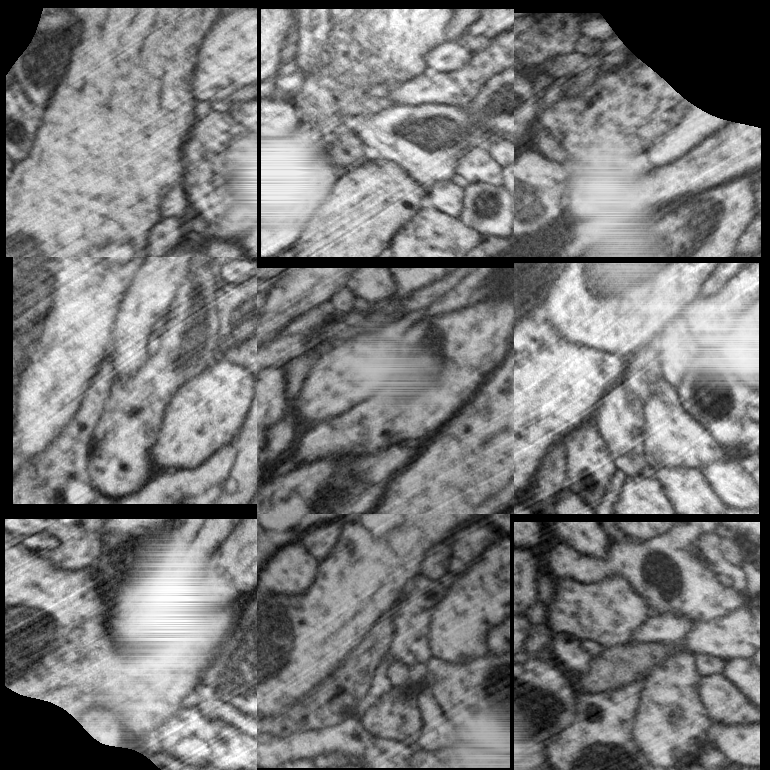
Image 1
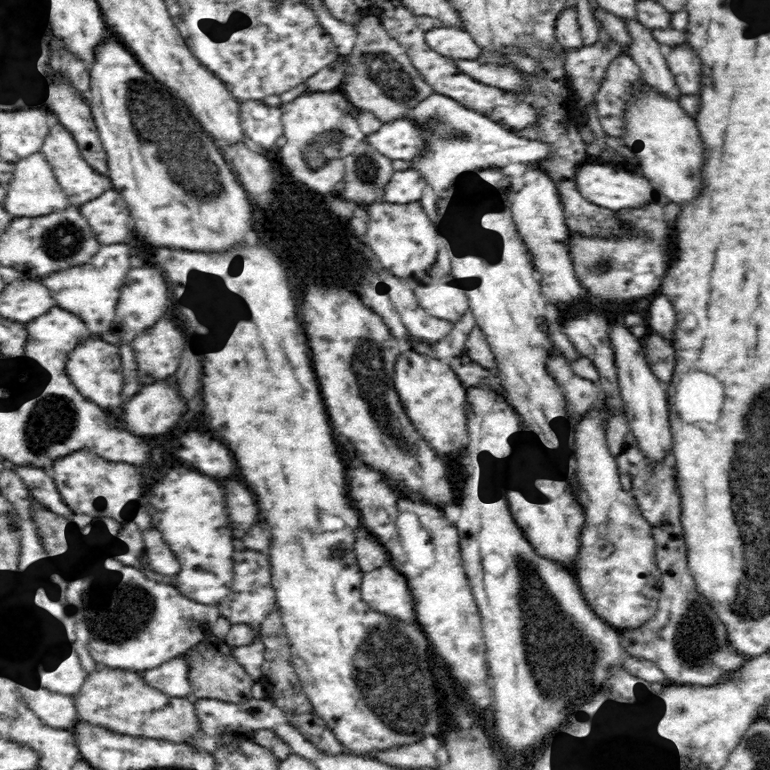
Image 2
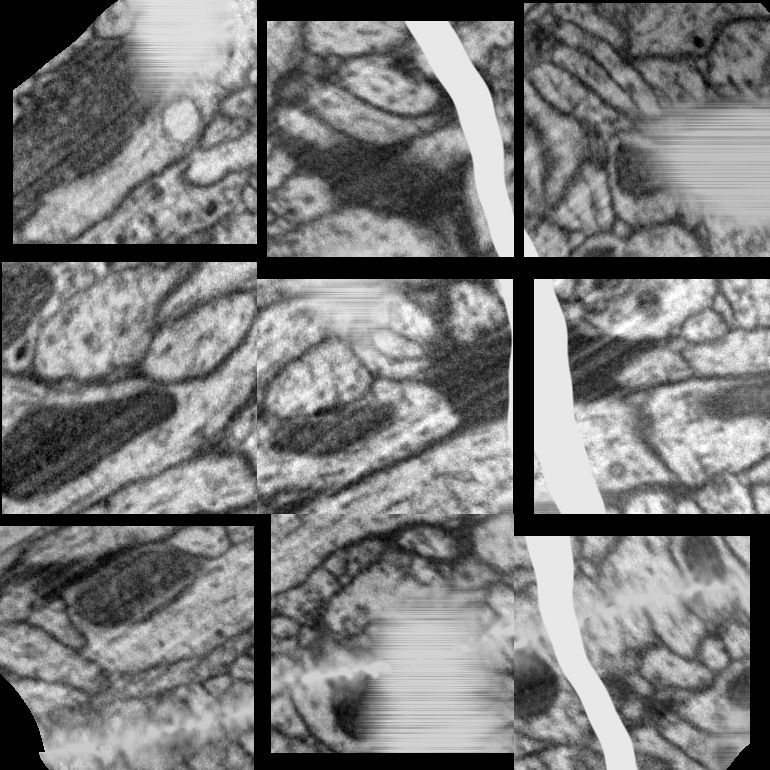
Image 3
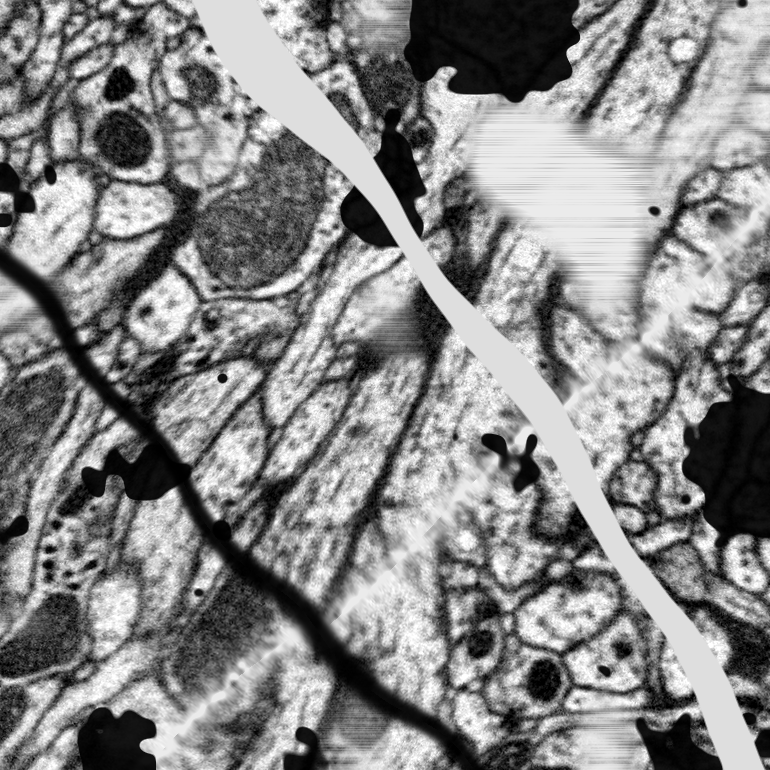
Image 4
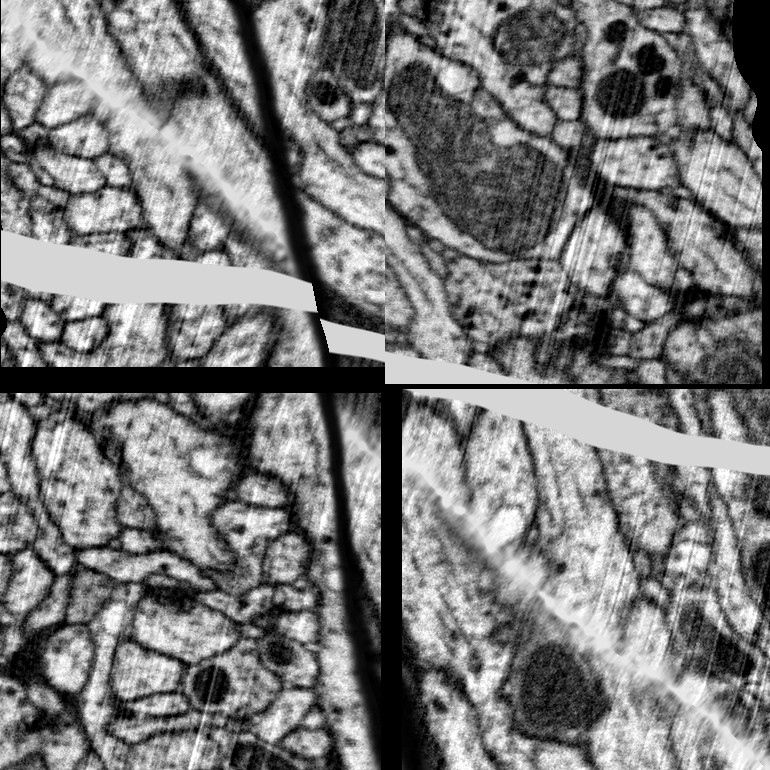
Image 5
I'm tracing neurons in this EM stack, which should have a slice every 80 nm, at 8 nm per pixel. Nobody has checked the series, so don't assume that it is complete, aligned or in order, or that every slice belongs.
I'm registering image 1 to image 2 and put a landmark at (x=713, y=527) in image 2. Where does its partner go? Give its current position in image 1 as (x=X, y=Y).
(x=57, y=359)

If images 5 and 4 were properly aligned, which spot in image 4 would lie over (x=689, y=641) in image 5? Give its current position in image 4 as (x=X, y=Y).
(x=61, y=634)

